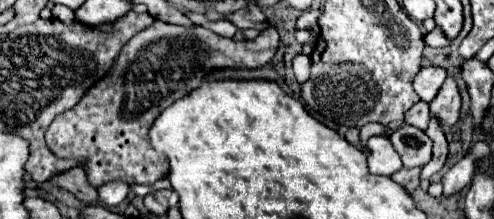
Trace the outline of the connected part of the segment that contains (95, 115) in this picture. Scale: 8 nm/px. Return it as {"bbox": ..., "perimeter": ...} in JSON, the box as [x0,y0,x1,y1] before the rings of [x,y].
{"bbox":[46,20,280,188],"perimeter":[[[154,20],[154,24],[150,28],[152,30],[138,34],[140,40],[130,40],[128,44],[132,44],[132,46],[122,48],[122,52],[114,60],[114,66],[110,68],[108,76],[104,80],[100,80],[98,84],[94,84],[74,108],[56,116],[46,132],[46,144],[58,158],[72,158],[72,160],[80,160],[80,162],[86,160],[86,164],[82,168],[86,170],[88,182],[94,188],[98,188],[106,182],[112,182],[112,180],[120,180],[126,184],[152,186],[156,180],[164,178],[168,174],[168,160],[164,156],[160,156],[150,146],[150,140],[148,140],[148,130],[150,130],[152,122],[156,120],[156,116],[168,104],[172,104],[172,100],[178,100],[180,96],[186,96],[192,88],[198,88],[206,70],[226,68],[226,66],[236,66],[236,68],[264,66],[276,54],[276,48],[280,42],[274,26],[268,26],[266,30],[262,30],[260,36],[254,40],[240,40],[240,42],[236,42],[232,38],[222,38],[202,26],[186,28],[186,26],[176,26],[176,24],[166,24],[166,22]]]}

